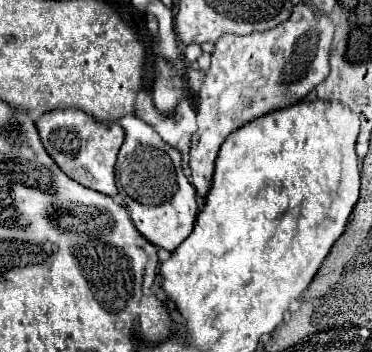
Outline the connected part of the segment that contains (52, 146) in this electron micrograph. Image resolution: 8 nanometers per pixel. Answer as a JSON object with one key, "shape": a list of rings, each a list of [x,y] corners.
{"shape":[[[69,108],[69,110],[53,110],[51,114],[49,112],[43,114],[35,122],[35,126],[47,154],[67,176],[71,176],[81,186],[103,192],[107,196],[117,194],[113,172],[115,172],[115,158],[125,136],[119,124],[97,124],[91,116],[83,114],[81,110]]]}

